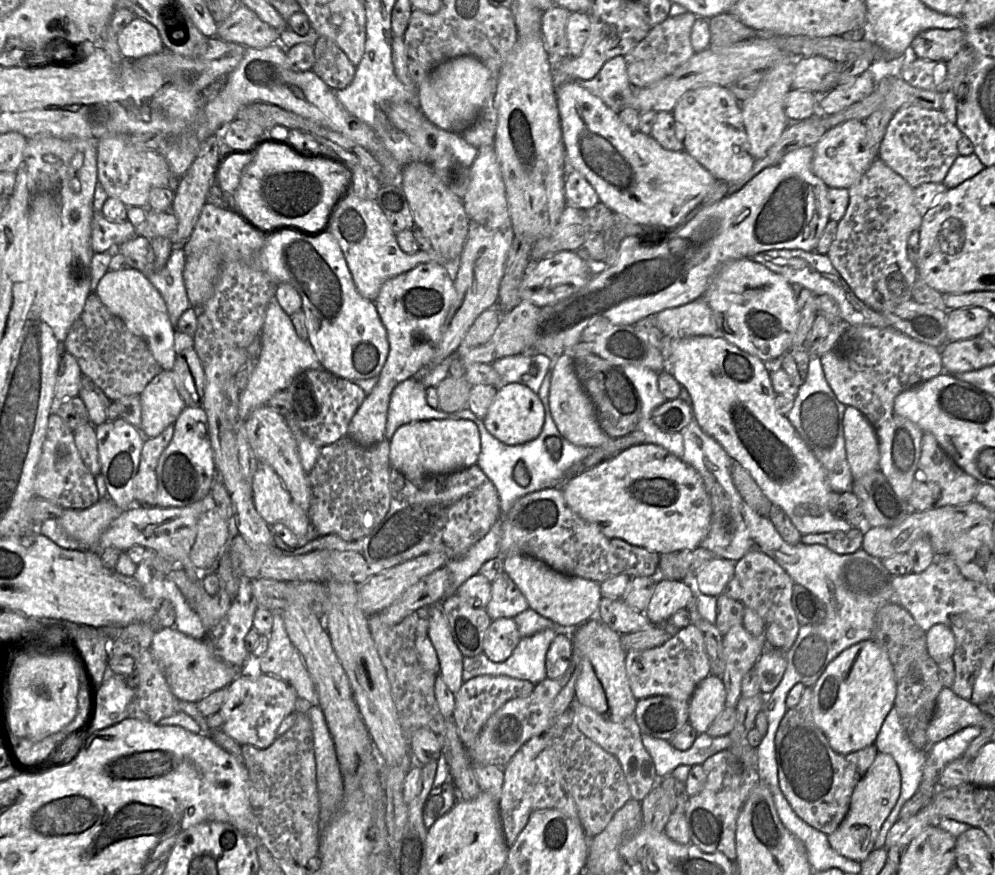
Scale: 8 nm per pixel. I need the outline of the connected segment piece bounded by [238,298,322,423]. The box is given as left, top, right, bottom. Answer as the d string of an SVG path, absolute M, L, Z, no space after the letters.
M273 298L266 309L260 333L261 350L244 390L239 393L238 423L245 421L252 410L264 406L278 391L285 390L294 377L304 370L322 368L309 341L302 340L296 333L289 315Z

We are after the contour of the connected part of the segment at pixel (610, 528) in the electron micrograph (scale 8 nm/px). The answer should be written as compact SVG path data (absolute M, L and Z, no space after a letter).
M644 443L633 446L614 457L601 462L597 466L569 478L560 488L569 508L583 520L595 525L607 538L622 539L631 545L643 547L649 551L657 552L658 554L679 552L680 550L693 550L701 545L701 542L707 536L710 528L712 515L711 501L701 476L693 467L685 463L681 458L674 456L663 447L655 444Z

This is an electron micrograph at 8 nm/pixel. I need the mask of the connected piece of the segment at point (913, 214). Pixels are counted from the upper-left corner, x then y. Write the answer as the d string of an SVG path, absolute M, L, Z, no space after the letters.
M877 157L848 191L849 204L844 216L838 221L827 256L857 298L878 313L889 312L913 300L912 289L918 278L917 269L907 255L908 238L913 231L919 230L923 218L914 205L914 189Z

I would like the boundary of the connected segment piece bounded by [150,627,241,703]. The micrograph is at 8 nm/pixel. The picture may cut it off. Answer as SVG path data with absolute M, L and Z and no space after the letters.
M174 627L158 628L150 648L172 693L180 701L197 703L210 693L226 688L241 674L216 657L203 639L191 638Z

